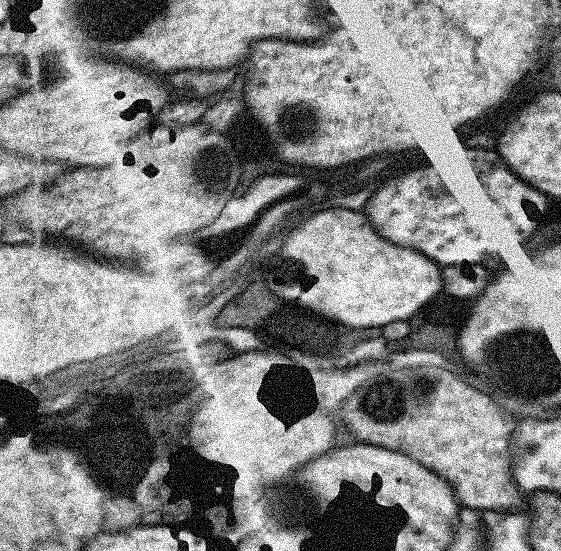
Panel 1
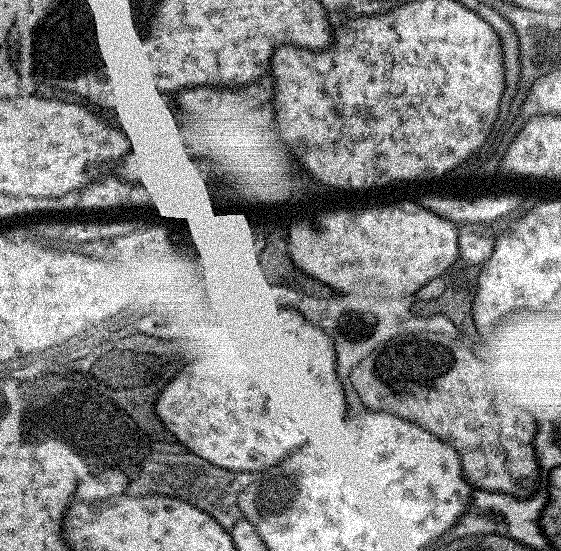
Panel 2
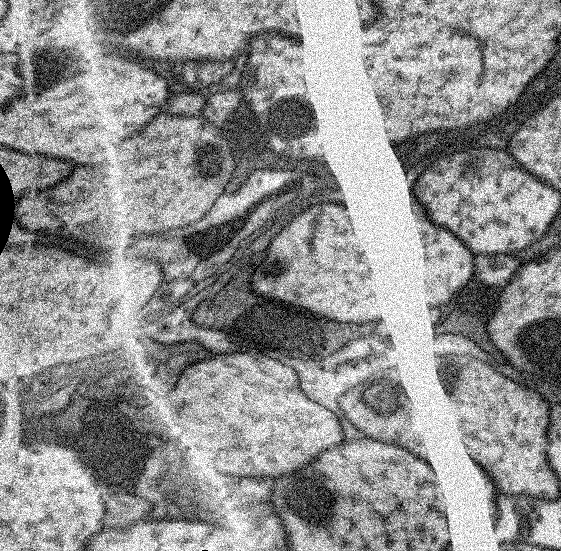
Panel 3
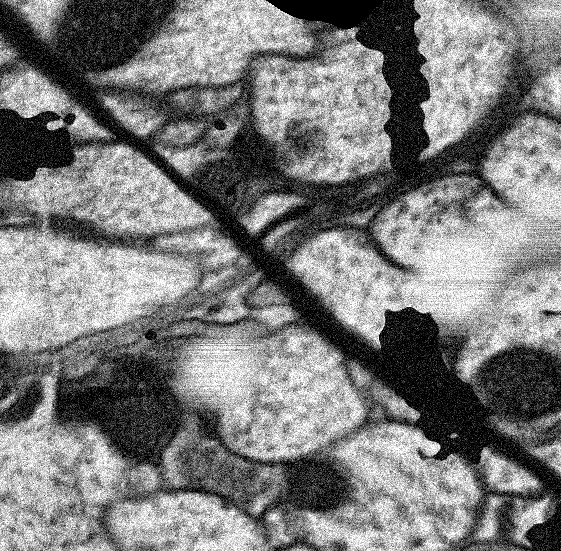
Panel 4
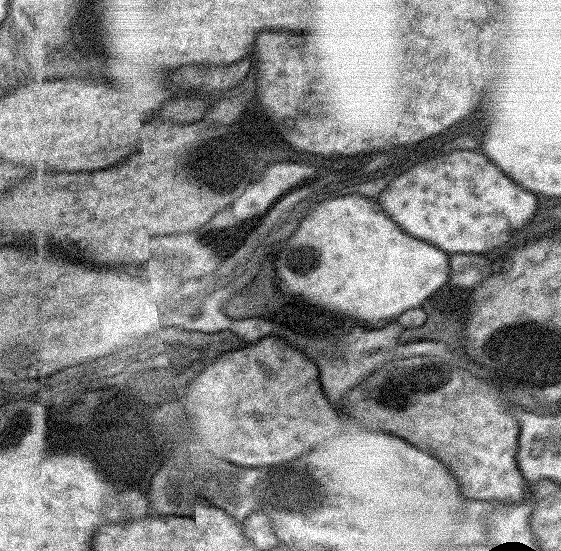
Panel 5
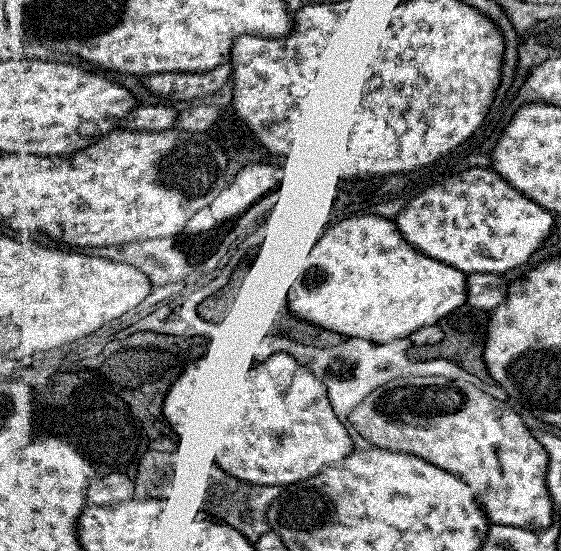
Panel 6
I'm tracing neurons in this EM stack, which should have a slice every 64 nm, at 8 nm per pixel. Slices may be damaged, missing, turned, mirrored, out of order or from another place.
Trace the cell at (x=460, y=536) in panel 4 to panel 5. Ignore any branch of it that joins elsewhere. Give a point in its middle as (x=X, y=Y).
(x=358, y=499)

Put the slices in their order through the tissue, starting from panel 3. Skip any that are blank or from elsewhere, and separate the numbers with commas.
3, 1, 4, 5, 6, 2

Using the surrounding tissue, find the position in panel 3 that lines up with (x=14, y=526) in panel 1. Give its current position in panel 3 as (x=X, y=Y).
(x=8, y=524)

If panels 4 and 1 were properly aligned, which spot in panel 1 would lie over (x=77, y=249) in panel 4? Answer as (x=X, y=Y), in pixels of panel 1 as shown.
(x=66, y=270)

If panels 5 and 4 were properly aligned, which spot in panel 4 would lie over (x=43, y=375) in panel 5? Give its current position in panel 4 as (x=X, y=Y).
(x=54, y=347)

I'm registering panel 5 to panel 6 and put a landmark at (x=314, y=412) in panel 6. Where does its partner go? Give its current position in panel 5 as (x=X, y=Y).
(x=302, y=396)

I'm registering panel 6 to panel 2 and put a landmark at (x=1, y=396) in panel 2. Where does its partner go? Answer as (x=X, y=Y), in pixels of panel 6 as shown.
(x=10, y=397)

